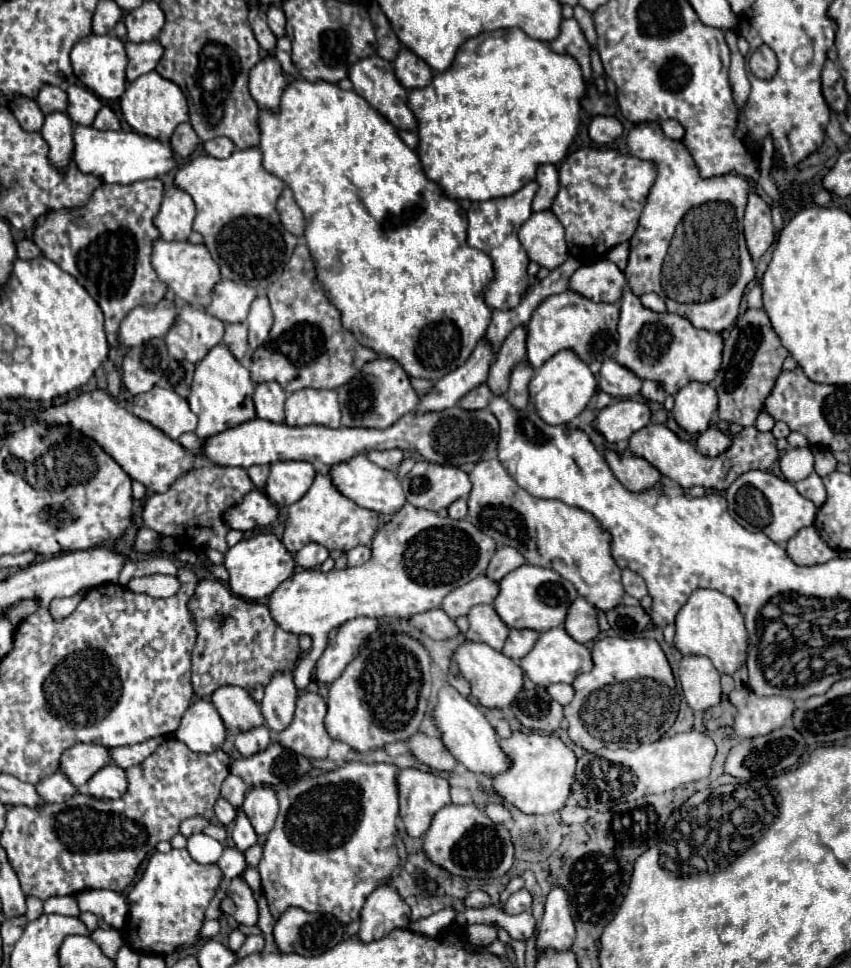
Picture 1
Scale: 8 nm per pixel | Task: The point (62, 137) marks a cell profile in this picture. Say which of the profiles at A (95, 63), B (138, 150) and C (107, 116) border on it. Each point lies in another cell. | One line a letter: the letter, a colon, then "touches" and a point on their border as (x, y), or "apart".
A: apart
B: touches (73, 142)
C: apart

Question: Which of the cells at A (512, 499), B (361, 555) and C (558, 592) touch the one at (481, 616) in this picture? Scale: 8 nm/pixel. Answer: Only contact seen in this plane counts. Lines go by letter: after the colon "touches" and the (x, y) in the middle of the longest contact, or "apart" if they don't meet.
A: apart
B: apart
C: touches (500, 617)

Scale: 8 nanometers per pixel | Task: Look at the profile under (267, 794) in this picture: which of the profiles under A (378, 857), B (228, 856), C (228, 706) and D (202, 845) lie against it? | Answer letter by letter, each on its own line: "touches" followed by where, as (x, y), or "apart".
A: touches (278, 810)
B: apart
C: apart
D: apart

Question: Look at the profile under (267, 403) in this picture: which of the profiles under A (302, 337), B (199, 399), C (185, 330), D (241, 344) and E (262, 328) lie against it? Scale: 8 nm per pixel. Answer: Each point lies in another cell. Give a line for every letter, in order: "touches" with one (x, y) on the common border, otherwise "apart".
A: touches (276, 383)
B: touches (253, 401)
C: apart
D: apart
E: apart

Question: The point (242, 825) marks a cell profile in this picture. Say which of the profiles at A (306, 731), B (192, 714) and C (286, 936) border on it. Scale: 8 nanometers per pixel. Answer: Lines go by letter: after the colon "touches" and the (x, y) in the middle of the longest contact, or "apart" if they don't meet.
A: apart
B: apart
C: apart

